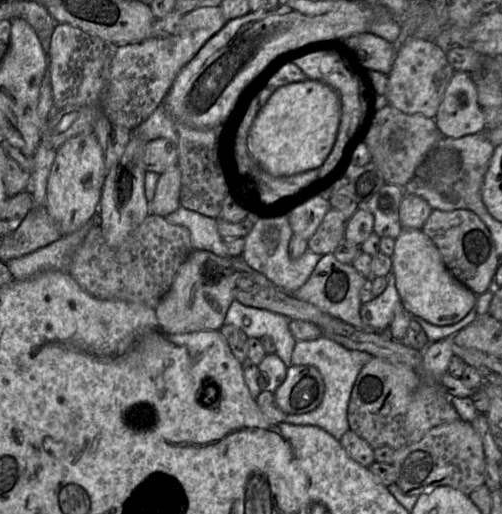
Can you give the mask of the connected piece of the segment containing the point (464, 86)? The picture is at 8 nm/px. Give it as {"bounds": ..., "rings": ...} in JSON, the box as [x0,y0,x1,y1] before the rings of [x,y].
{"bounds":[433,72,485,139],"rings":[[[468,72],[454,73],[433,119],[447,138],[457,139],[485,131],[477,87]]]}

